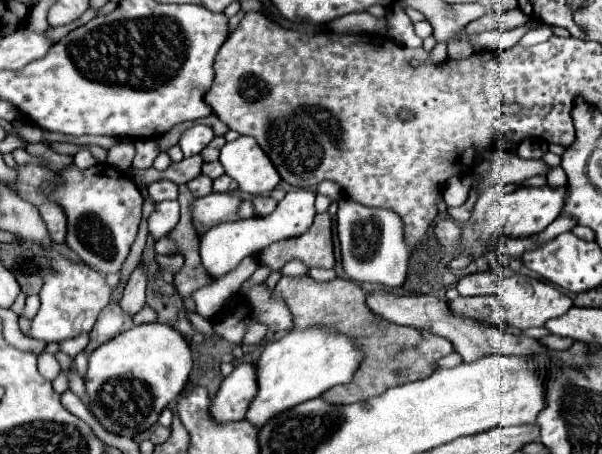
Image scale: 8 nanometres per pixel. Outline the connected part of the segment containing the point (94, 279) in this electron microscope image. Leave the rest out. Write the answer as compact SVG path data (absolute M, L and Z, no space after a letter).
M52 254L52 264L54 270L44 278L44 286L40 290L40 310L34 316L32 328L28 332L30 338L44 342L60 342L90 332L100 310L110 302L112 296L112 288L108 286L106 278L90 266L70 262L60 254Z

